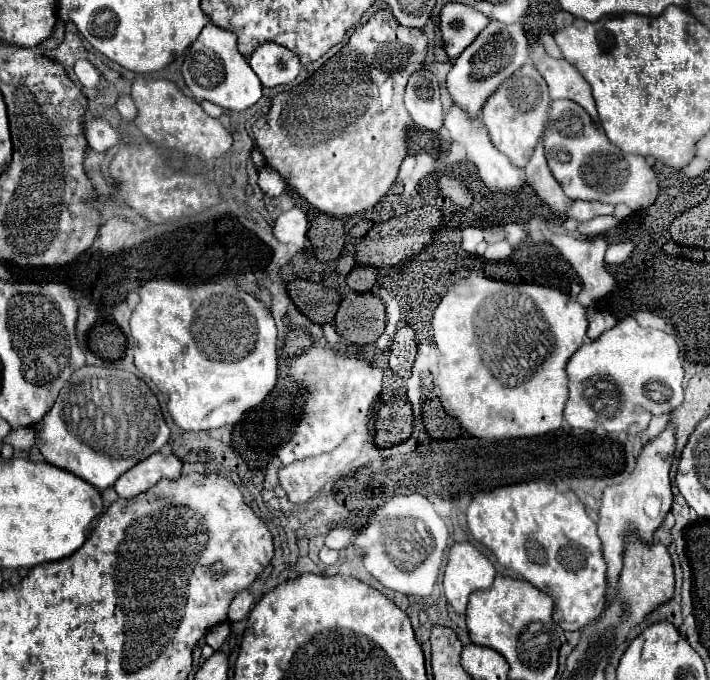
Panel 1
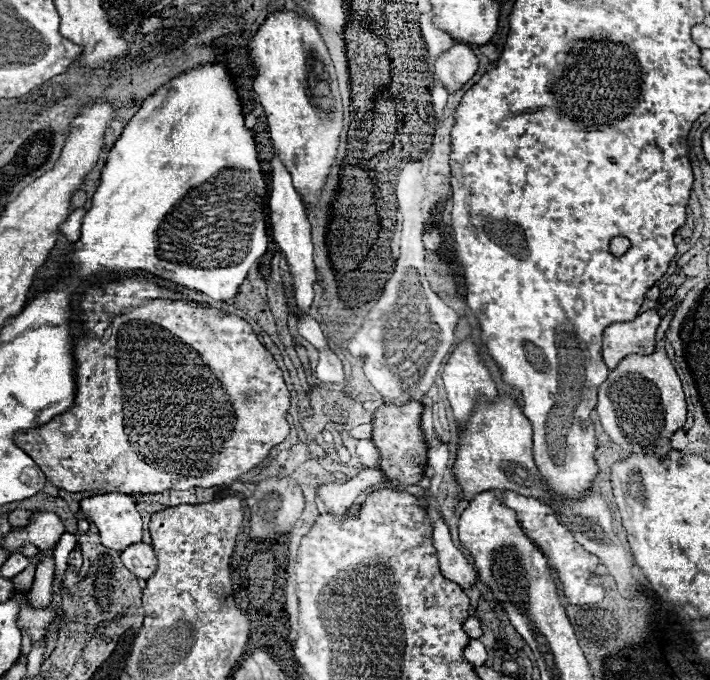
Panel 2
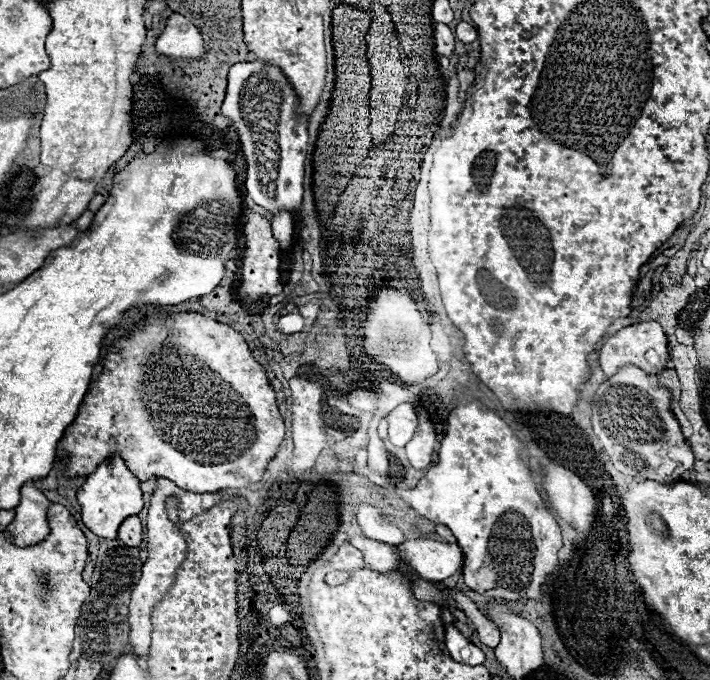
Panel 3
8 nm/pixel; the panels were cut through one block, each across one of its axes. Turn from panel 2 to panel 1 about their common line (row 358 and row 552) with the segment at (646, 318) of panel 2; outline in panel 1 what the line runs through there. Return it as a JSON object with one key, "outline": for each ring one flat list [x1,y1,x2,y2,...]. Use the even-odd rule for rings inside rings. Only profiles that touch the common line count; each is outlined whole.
{"outline":[[668,424,654,440,650,440,640,456,636,458,636,470,620,484,608,486,602,496,600,520,598,520,598,536,602,540,604,558,608,562,608,584,614,590,618,582,618,574,622,570,622,550,624,550,624,532,634,526,636,534,644,542,652,542,654,530,662,524,664,516,672,506,672,488,670,488,670,468,672,454,676,452,676,426]]}

